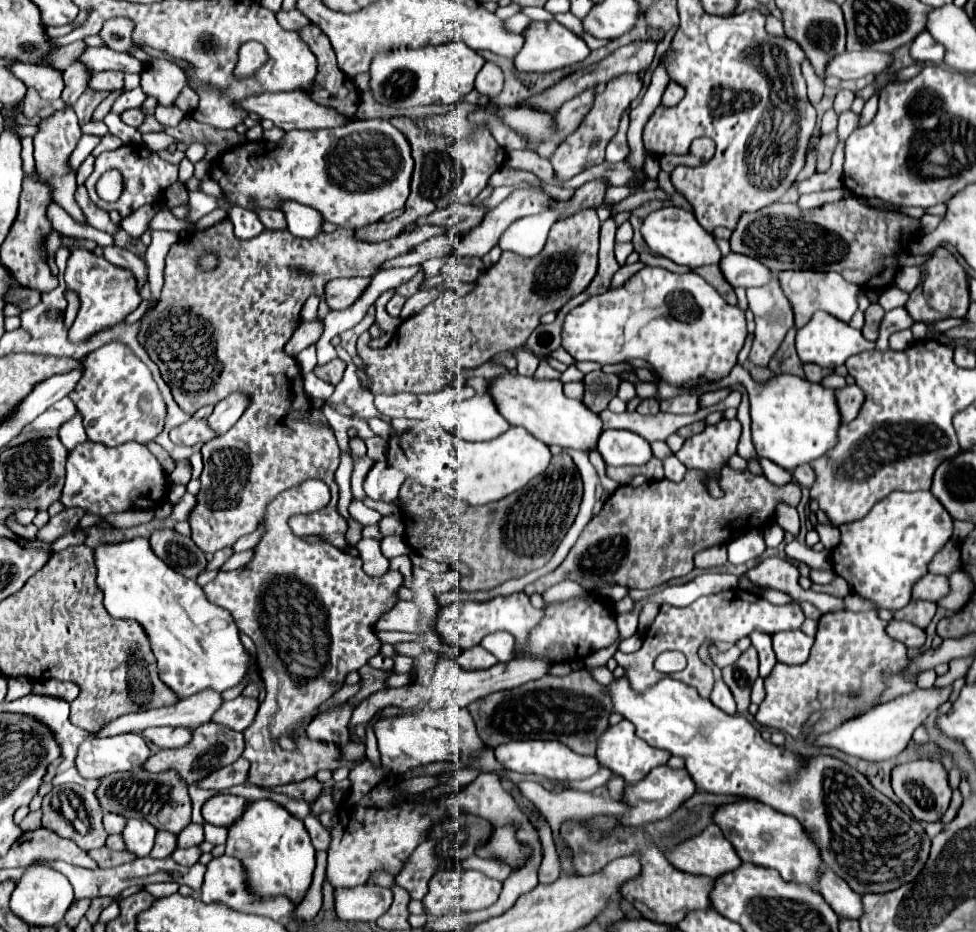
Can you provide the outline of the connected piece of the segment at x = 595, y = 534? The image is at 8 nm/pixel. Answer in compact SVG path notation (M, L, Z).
M731 468L721 470L721 498L711 498L701 484L701 472L687 470L683 482L675 484L671 480L659 480L659 482L645 482L637 488L631 486L619 486L615 494L605 502L603 510L593 516L593 520L585 526L583 534L571 548L569 556L563 560L563 564L553 572L543 576L543 580L537 580L527 594L531 592L545 592L549 586L555 586L563 580L573 580L581 584L585 590L601 588L605 584L621 584L627 588L641 588L649 590L655 586L661 586L669 582L671 578L681 578L693 570L693 556L695 552L715 546L715 544L727 544L733 538L743 536L749 530L763 530L767 524L773 522L775 504L783 500L789 506L797 506L801 500L801 488L797 484L787 484L785 488L773 486L765 476L755 476L751 472L733 472Z

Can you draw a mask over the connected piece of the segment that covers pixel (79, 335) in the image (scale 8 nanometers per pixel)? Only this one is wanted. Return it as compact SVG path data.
M77 248L71 252L65 270L65 284L67 290L77 292L81 300L81 308L69 330L69 340L73 342L81 342L103 328L123 322L125 316L141 304L141 296L137 294L137 288L133 288L133 278L129 276L129 272L113 268L113 264L109 264L105 258L95 256L87 248Z

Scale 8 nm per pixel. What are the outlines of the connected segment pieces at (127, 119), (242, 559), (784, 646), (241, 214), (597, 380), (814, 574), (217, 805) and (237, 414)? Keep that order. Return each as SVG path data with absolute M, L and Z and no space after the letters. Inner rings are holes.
M127 110L121 114L121 120L127 124L127 126L133 126L133 128L139 128L141 122L143 122L145 114L141 110Z
M245 550L245 552L239 552L239 554L233 554L221 568L219 572L227 572L227 570L233 570L233 568L243 568L253 556L253 550Z
M801 630L773 634L773 648L775 648L779 662L799 662L801 664L809 658L811 646L813 646L813 638L809 638Z
M231 204L229 210L227 210L227 216L235 226L235 236L241 238L241 240L255 238L265 230L265 226L259 222L257 214L249 208L241 208L237 204Z
M597 370L593 376L593 382L585 384L585 398L583 398L585 406L595 414L603 412L607 408L609 400L617 396L617 388L621 382L623 380L619 376L603 374Z
M811 568L809 578L815 584L829 584L835 578L835 572L833 570L815 570L815 568Z
M215 794L201 806L201 816L205 822L215 826L229 828L241 818L241 812L245 810L245 798L233 796L233 794Z
M233 392L215 406L213 414L209 416L209 422L213 424L213 428L217 428L217 432L225 434L241 418L247 406L249 406L249 396L243 392Z

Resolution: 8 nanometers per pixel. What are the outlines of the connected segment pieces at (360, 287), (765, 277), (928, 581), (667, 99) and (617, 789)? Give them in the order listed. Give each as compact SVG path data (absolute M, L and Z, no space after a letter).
M349 278L349 280L333 280L325 288L327 304L331 310L349 308L371 284L373 278Z
M729 254L725 258L721 258L719 268L725 276L725 280L733 286L733 288L751 288L751 286L761 286L767 284L769 280L775 280L777 276L769 272L769 268L765 268L761 262L749 258L749 256L741 256L741 254Z
M925 574L923 578L919 578L913 584L911 590L911 598L913 600L939 600L941 596L945 596L949 590L947 584L947 576L935 576L935 574Z
M671 80L671 82L667 84L667 88L665 88L665 92L663 92L663 100L661 100L661 102L663 102L665 106L675 106L675 104L679 104L679 100L683 98L683 92L685 92L685 90L683 90L677 82Z
M613 776L609 782L607 782L607 788L609 788L609 796L613 798L613 800L621 800L621 796L623 796L623 790L625 790L625 780L621 778L621 776Z

